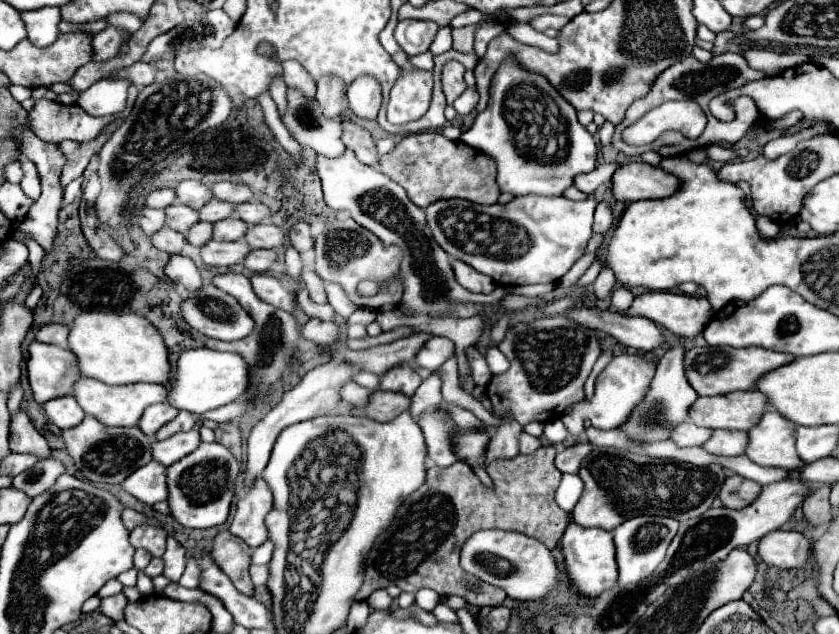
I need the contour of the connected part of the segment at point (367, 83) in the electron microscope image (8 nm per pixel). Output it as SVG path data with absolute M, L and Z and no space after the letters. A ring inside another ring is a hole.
M359 77L347 89L347 101L353 115L361 119L377 119L381 107L381 87L373 77Z

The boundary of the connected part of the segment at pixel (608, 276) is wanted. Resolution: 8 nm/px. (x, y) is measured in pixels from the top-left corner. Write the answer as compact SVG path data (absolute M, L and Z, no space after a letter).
M603 267L601 273L599 273L599 277L597 277L595 283L593 283L597 299L605 299L607 295L611 295L611 291L615 289L615 283L617 283L617 281L615 281L615 273L611 273L611 269Z

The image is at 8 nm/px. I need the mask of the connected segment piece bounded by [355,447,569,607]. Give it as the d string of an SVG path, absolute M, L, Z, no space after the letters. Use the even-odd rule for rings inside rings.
M539 447L531 455L517 455L511 459L511 463L507 459L491 463L487 473L495 483L493 491L481 485L467 463L427 469L427 481L403 501L391 525L383 531L383 535L377 537L373 549L369 551L365 559L365 581L355 595L355 601L365 601L373 591L397 585L401 591L411 593L419 591L421 587L429 587L441 597L459 595L469 605L477 607L501 605L507 593L503 593L503 589L495 589L495 585L479 583L483 587L481 593L465 589L461 591L461 583L471 577L465 575L459 565L461 547L467 537L481 529L503 529L535 537L545 543L547 549L555 549L569 525L569 513L563 511L555 501L555 491L561 483L561 471L555 465L551 479L551 463L555 455L555 447Z

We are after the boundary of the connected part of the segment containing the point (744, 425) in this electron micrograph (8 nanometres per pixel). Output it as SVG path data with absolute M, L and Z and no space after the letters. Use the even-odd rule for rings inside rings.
M739 391L715 397L699 397L691 405L689 419L707 429L749 431L767 409L767 399L757 391Z

